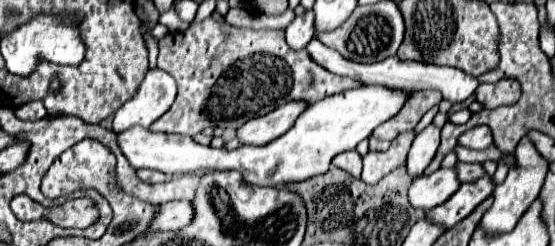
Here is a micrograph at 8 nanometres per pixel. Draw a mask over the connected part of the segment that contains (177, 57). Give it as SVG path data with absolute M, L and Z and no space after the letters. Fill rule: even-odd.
M212 18L190 24L186 32L166 34L160 40L158 66L174 76L178 96L172 108L150 130L186 136L218 124L220 128L238 128L246 120L268 114L286 102L304 100L314 104L330 94L364 86L362 82L320 68L306 50L290 50L282 30L236 28L218 24ZM310 66L316 66L316 84Z

